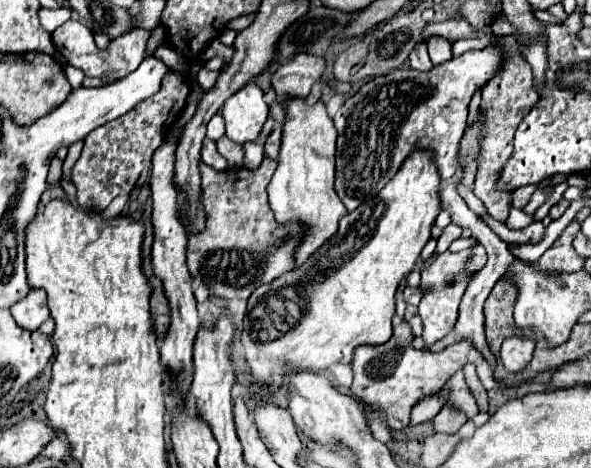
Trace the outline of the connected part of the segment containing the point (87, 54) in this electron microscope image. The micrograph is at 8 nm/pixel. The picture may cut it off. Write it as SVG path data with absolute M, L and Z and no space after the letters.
M68 19L66 23L60 25L52 33L52 41L56 50L64 56L64 59L70 65L86 71L88 77L106 77L106 81L120 79L120 77L124 77L126 73L134 71L140 65L140 61L146 57L144 47L146 47L148 37L150 37L150 31L132 29L130 33L126 33L126 35L118 37L116 41L112 41L108 45L108 49L100 51L96 47L96 43L94 43L94 33L92 33L92 30L74 19Z

